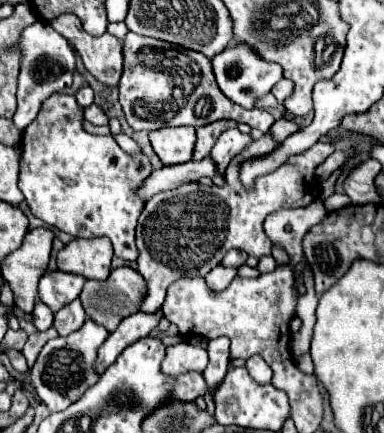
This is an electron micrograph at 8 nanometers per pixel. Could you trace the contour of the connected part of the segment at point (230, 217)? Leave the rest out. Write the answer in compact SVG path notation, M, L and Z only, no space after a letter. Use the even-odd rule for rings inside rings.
M271 131L261 139L253 141L251 147L245 147L241 155L229 163L225 171L223 187L203 187L199 183L181 183L171 191L153 195L137 223L137 271L147 281L145 299L139 305L139 311L157 313L165 301L167 287L179 277L203 277L213 267L221 263L229 249L241 249L247 255L263 257L271 255L271 241L263 231L263 221L269 213L279 209L297 209L307 207L319 195L319 183L309 183L307 175L315 175L315 169L335 151L333 145L315 143L307 151L289 157L277 171L261 175L255 179L255 187L245 189L239 181L239 169L245 161L265 157L273 153L279 143L273 139Z

